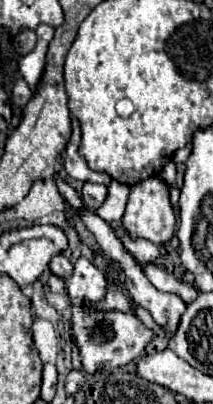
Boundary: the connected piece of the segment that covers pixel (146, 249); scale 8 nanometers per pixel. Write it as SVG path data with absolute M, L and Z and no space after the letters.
M117 226L115 232L117 232L119 240L123 242L123 246L125 246L125 248L127 248L127 250L129 250L141 264L153 264L153 262L157 260L157 256L159 256L159 248L157 248L153 242L143 240L143 238L133 240L133 238L129 238L129 234L125 234L125 230L123 230L121 226Z

